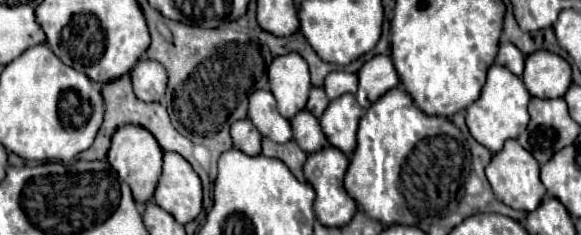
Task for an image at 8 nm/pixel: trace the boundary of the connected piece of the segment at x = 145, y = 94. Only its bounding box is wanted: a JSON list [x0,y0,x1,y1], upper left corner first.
[129,57,167,101]

